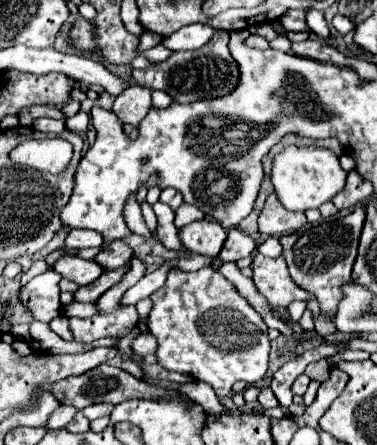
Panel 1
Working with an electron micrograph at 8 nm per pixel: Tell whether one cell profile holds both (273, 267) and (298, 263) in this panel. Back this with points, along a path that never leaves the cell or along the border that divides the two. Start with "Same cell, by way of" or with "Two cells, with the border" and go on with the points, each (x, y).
Two cells, with the border (282, 255), (283, 258), (285, 258), (286, 260), (292, 279), (301, 288), (307, 290), (307, 292), (312, 292), (316, 296), (316, 298)

